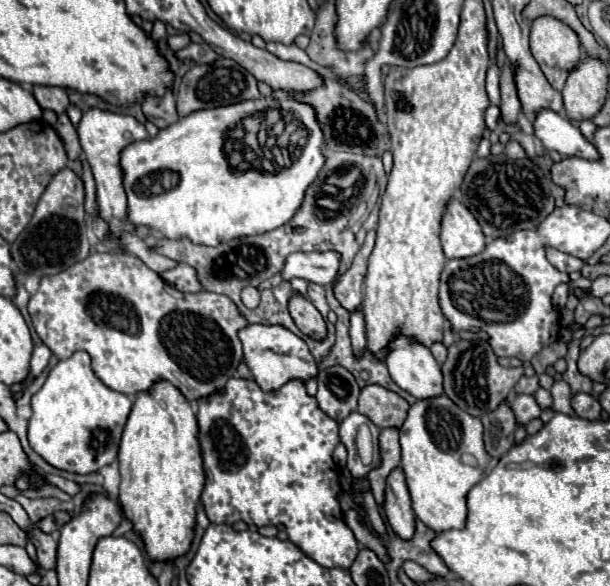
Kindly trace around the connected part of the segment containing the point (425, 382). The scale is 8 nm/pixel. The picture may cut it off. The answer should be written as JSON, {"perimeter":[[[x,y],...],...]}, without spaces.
{"perimeter":[[[398,333],[388,343],[388,355],[384,363],[394,383],[416,399],[428,399],[442,395],[442,373],[440,365],[432,357],[426,345],[420,345],[414,337]]]}

